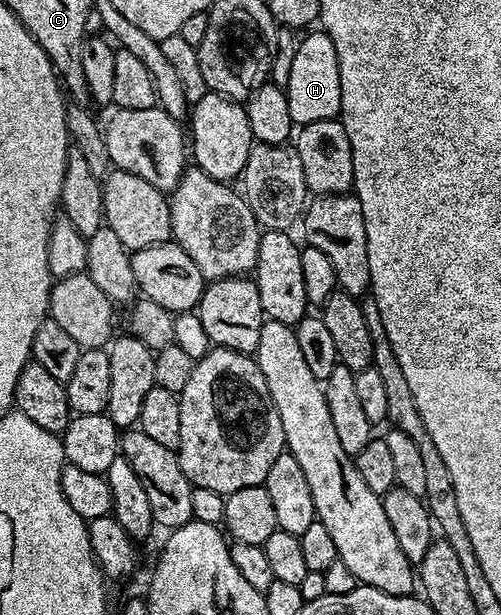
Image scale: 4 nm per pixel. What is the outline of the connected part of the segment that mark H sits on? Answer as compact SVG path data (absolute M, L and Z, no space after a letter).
M324 32L309 34L298 41L295 61L291 64L291 76L287 76L287 84L283 87L294 127L315 124L319 120L331 120L340 115L343 89L340 86L339 68L335 63L335 46L331 37Z

